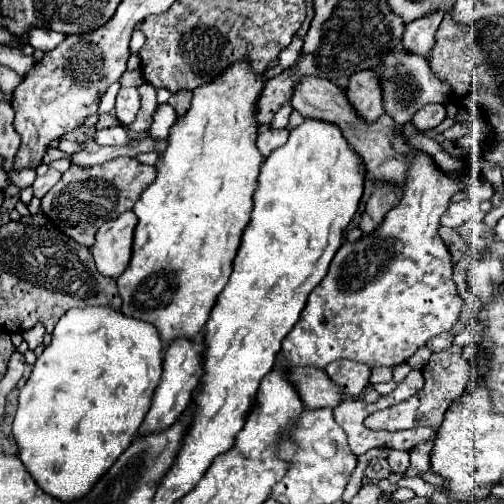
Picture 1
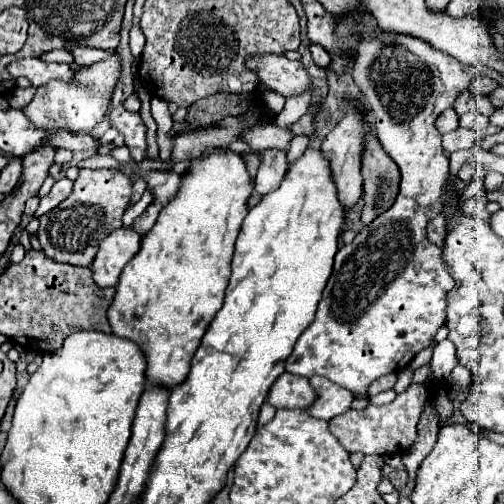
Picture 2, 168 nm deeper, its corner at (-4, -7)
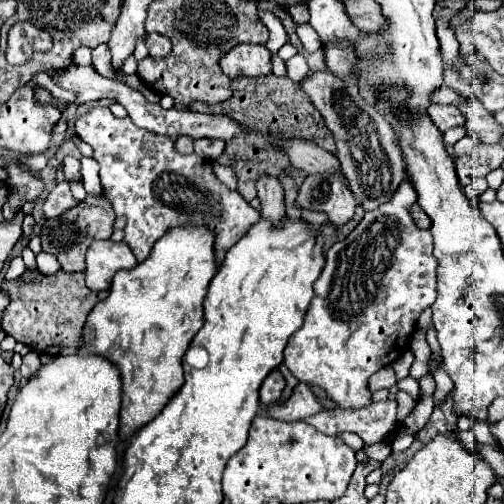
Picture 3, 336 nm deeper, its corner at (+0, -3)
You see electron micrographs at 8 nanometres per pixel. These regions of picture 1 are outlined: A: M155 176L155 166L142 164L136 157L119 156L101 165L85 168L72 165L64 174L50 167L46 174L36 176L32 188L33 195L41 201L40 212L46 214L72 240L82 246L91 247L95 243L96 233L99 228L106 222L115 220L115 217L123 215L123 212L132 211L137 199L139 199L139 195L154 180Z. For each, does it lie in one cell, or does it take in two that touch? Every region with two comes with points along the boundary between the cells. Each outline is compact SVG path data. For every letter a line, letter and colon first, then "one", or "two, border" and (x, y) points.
A: two, border (62, 174), (51, 187), (39, 198)

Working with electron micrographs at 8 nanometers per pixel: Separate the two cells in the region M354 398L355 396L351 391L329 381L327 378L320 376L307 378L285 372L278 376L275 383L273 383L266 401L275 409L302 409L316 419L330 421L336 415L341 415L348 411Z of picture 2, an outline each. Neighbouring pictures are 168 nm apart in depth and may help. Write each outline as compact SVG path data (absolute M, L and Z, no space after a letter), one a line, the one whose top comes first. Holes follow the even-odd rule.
M285 372L273 383L266 401L275 409L307 410L314 399L309 378Z
M320 376L309 378L309 383L315 392L315 399L306 412L314 418L330 421L351 408L355 396L348 389Z

